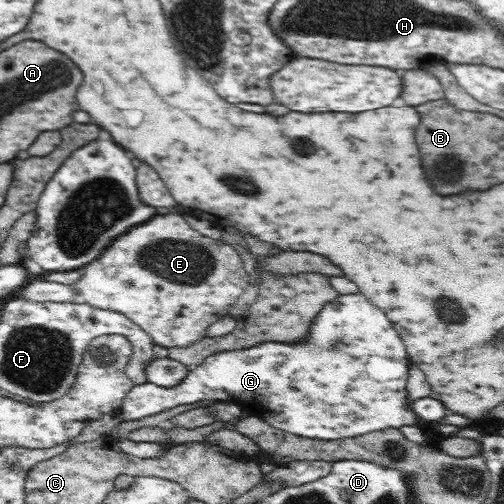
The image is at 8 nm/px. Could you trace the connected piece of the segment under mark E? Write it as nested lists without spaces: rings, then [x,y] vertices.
[[[156,214],[151,220],[132,227],[125,234],[118,236],[112,241],[110,246],[105,248],[103,254],[97,260],[84,266],[82,272],[82,277],[78,278],[75,284],[72,285],[76,301],[88,304],[94,308],[122,313],[124,316],[128,317],[133,324],[142,328],[143,332],[146,332],[152,337],[154,345],[164,346],[164,348],[168,349],[174,347],[189,347],[203,340],[206,337],[208,328],[210,328],[212,324],[217,323],[222,317],[230,315],[230,308],[232,308],[233,304],[236,304],[238,297],[242,296],[244,289],[249,286],[248,274],[246,274],[243,261],[237,254],[237,251],[227,243],[224,243],[222,239],[218,241],[212,240],[194,231],[188,225],[188,222],[184,220],[184,214]]]

